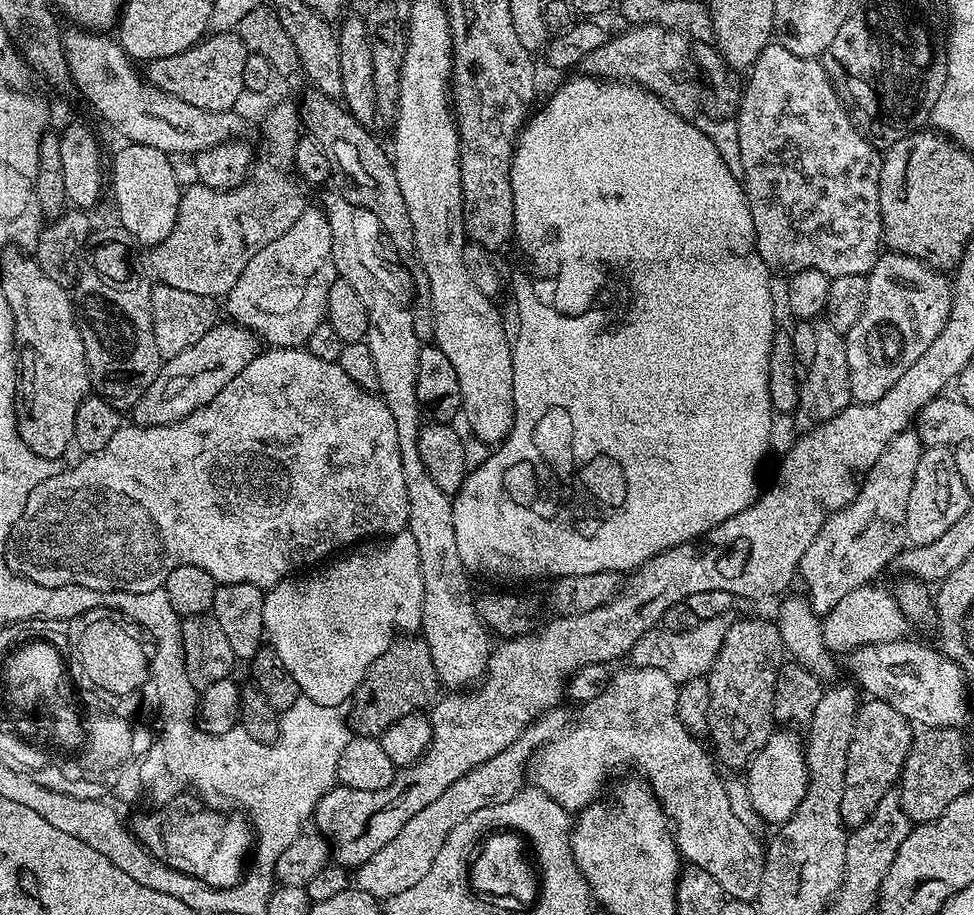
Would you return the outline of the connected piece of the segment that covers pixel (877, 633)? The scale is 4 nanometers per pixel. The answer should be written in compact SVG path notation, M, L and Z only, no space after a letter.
M875 583L864 584L858 590L850 590L842 602L831 608L823 617L824 642L833 654L847 654L856 648L903 640L909 635L910 625L898 602L887 587L876 588Z

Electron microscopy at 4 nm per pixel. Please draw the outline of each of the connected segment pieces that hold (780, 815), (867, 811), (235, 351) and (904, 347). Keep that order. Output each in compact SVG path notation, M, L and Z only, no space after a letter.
M792 730L773 731L766 746L762 746L760 753L752 759L752 763L746 769L750 802L754 802L754 810L765 825L785 824L794 814L794 810L798 810L808 789L808 761L801 737L799 740L794 733L788 731Z
M871 698L861 703L860 711L856 714L854 738L850 738L850 754L846 758L846 786L842 790L842 822L845 829L851 830L862 826L874 814L878 802L882 802L884 795L893 791L894 785L900 779L900 771L904 768L913 735L913 725L905 716L898 714L894 706Z
M220 322L194 346L186 346L182 354L169 356L163 361L158 378L150 382L146 394L131 409L130 416L137 424L173 424L206 406L258 354L258 337L249 328L235 322Z
M881 251L874 262L872 271L868 273L866 286L866 306L862 306L862 314L858 314L858 322L850 326L844 336L846 342L846 366L850 368L850 394L857 404L878 402L922 354L930 347L930 342L942 334L942 326L946 326L946 318L952 305L952 280L937 268L931 268L918 258L910 258L901 252Z

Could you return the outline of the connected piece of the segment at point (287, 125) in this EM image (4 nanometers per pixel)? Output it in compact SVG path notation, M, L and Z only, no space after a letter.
M277 103L270 109L262 121L264 140L268 149L264 157L257 159L252 165L252 171L244 183L237 188L228 188L224 192L218 191L205 184L191 184L180 193L178 218L174 222L174 230L161 244L155 245L152 252L152 272L159 283L174 286L176 290L186 290L190 294L202 294L213 298L227 297L229 290L238 282L242 270L246 270L246 262L262 250L274 238L282 238L298 218L302 218L306 207L304 196L300 193L301 185L293 175L292 159L296 149L296 141L302 135L302 116L292 104Z

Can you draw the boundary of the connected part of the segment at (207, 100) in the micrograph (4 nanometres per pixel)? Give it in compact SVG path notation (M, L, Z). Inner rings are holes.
M236 30L217 32L188 48L182 54L155 61L154 68L160 72L147 73L148 83L211 112L230 112L235 109L238 94L244 92L242 70L246 66L249 51Z

